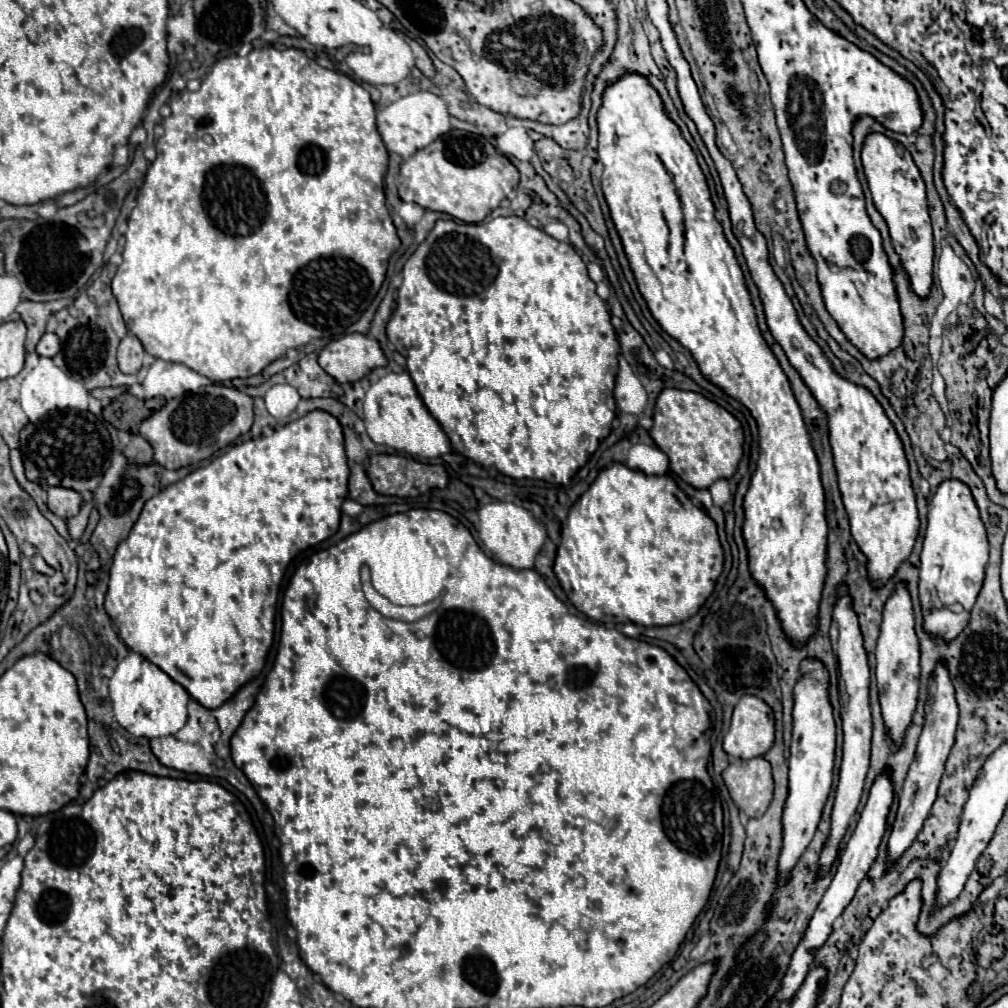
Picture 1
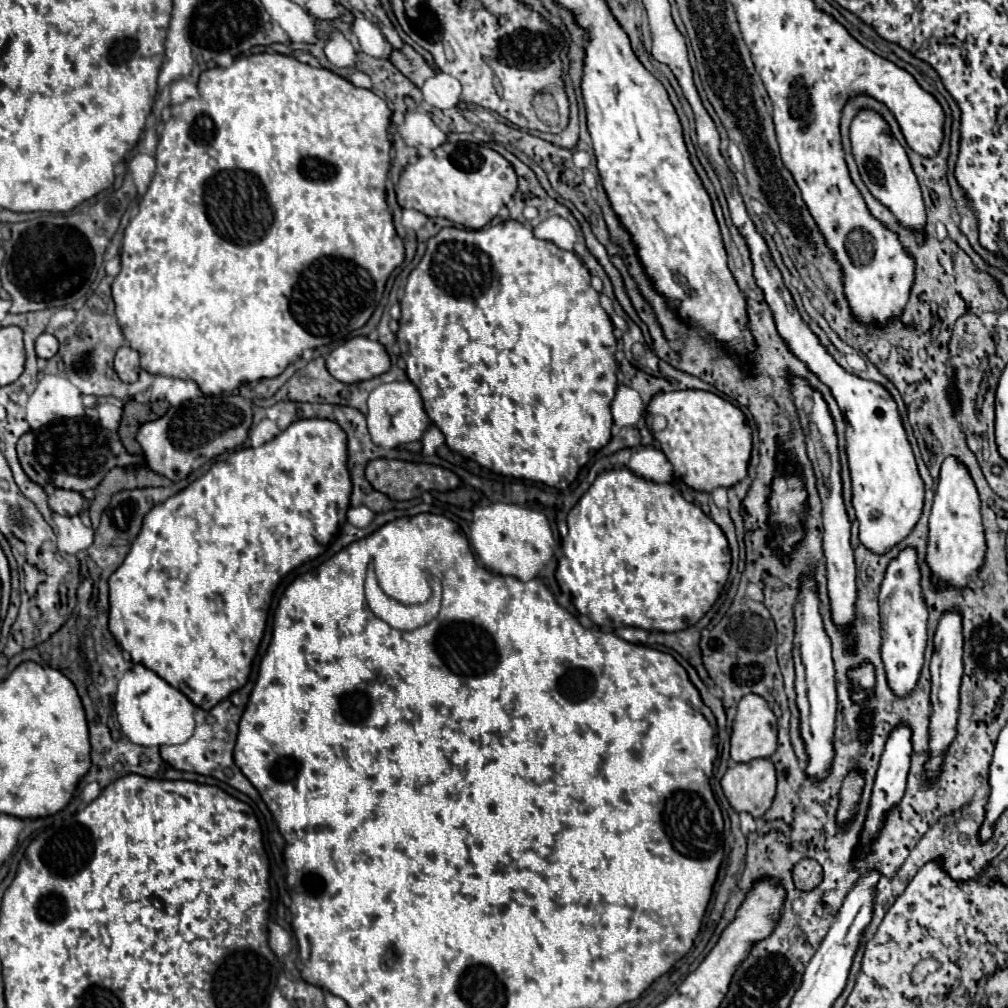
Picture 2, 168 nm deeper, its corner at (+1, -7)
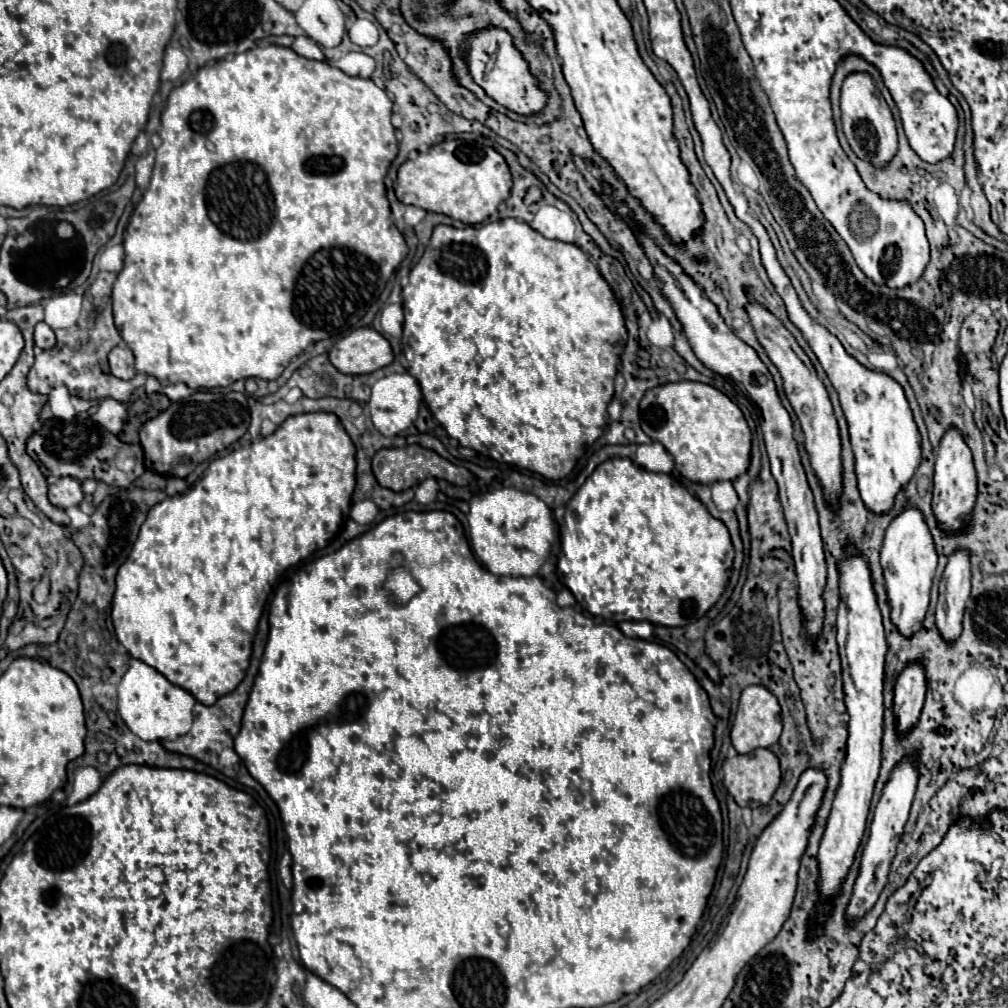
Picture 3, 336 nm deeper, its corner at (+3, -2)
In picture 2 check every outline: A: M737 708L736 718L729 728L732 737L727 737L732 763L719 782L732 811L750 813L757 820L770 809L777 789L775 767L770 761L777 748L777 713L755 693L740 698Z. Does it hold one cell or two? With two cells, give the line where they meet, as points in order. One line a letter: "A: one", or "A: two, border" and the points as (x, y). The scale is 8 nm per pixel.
A: two, border (769, 758), (759, 757), (752, 758), (748, 762), (732, 763)

